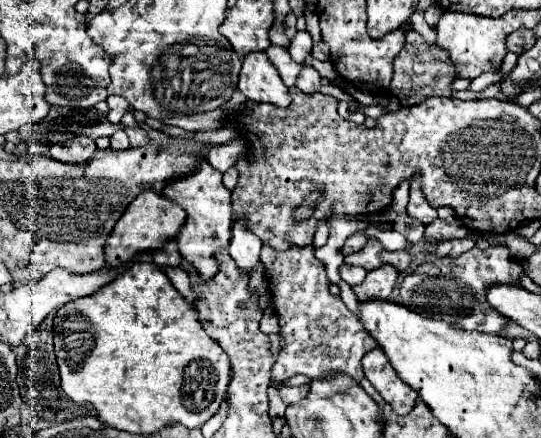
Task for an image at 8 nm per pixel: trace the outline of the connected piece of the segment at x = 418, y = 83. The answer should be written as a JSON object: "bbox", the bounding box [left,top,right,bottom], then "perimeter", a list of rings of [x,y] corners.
{"bbox":[390,29,456,107],"perimeter":[[[414,29],[406,31],[406,45],[394,59],[394,77],[390,83],[390,93],[396,95],[402,107],[412,107],[422,103],[428,95],[452,95],[450,81],[456,77],[448,53],[438,45],[428,45]]]}

